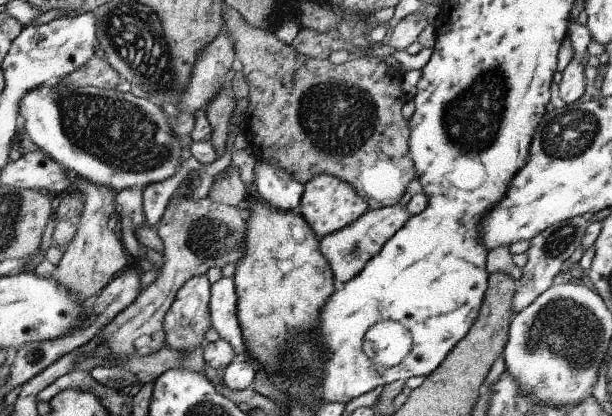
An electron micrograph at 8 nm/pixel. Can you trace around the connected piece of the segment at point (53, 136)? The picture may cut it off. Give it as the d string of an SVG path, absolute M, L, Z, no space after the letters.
M59 82L51 87L48 85L40 85L39 87L34 87L32 90L29 90L22 96L18 103L18 114L20 115L19 129L24 136L29 137L29 140L31 140L38 149L40 149L48 158L57 162L65 172L69 175L77 174L77 176L86 179L88 182L105 186L116 192L132 187L145 188L149 183L169 178L177 171L181 160L186 156L183 149L181 149L174 140L170 125L168 124L168 118L164 116L159 105L149 99L137 98L137 96L133 96L130 91L122 94L115 89L97 89L94 87L74 88Z

